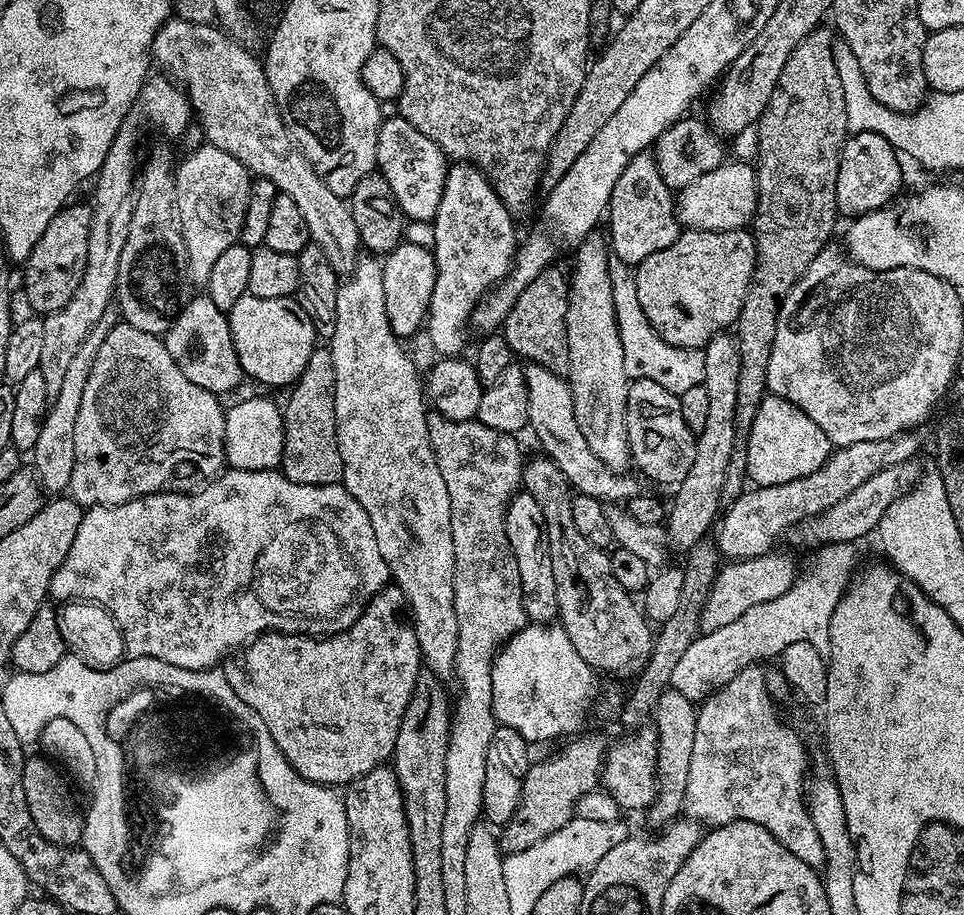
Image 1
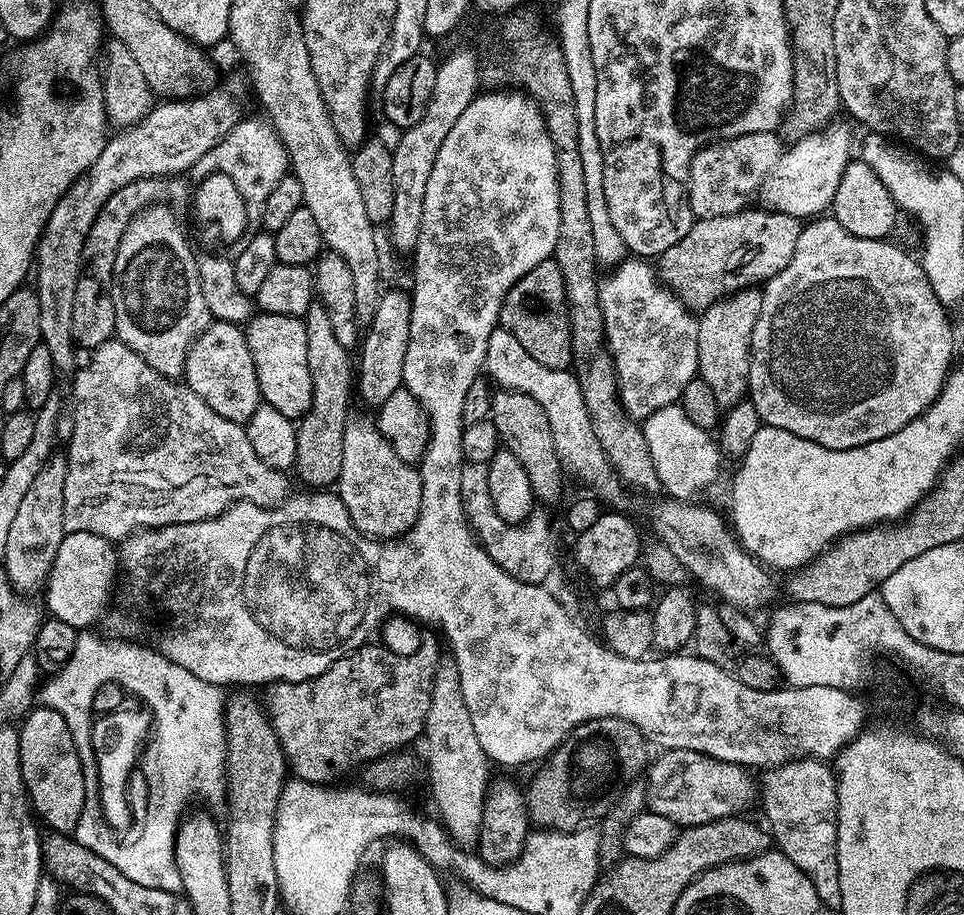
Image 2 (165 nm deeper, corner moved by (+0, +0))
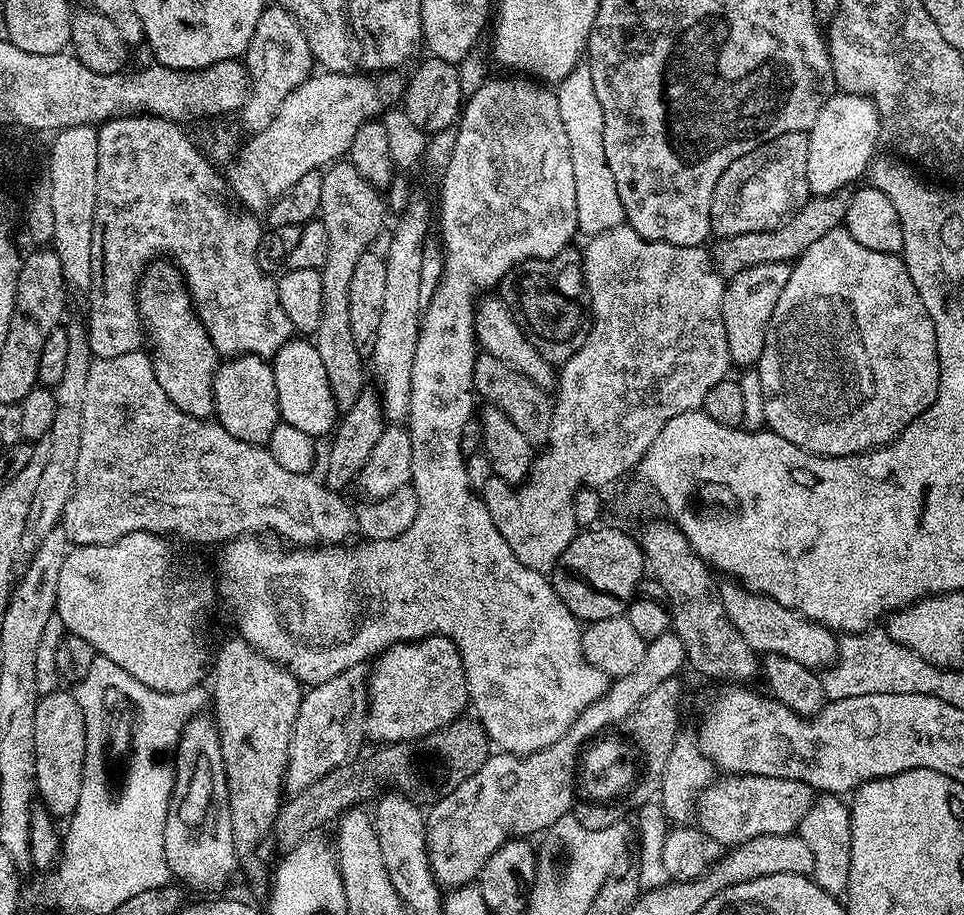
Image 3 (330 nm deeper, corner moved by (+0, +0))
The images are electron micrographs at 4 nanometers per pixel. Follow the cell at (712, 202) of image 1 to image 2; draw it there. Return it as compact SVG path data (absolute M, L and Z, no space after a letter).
M831 127L827 132L813 133L797 139L792 149L785 151L780 161L761 181L758 197L765 209L801 218L816 218L829 211L842 170L850 159L848 132L844 128Z

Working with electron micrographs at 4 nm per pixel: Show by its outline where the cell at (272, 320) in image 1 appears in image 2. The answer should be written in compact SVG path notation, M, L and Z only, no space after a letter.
M260 312L247 321L246 335L250 354L254 358L263 403L274 406L280 414L286 414L286 418L294 422L299 421L312 405L312 379L310 362L306 362L306 326L303 319L299 316L287 316L281 312Z

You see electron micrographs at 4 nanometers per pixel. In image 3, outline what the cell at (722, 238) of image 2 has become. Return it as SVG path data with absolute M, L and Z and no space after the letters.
M813 195L811 199L806 201L800 209L797 207L778 228L769 228L766 232L727 237L721 243L724 245L720 248L720 260L718 256L719 265L725 268L723 268L723 271L728 274L735 274L741 272L744 268L765 264L766 262L793 261L796 257L802 255L807 248L814 246L814 242L818 242L818 238L822 238L822 234L843 225L844 215L848 209L849 197L847 195Z

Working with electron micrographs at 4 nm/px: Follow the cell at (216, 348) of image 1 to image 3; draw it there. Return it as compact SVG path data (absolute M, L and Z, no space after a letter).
M243 355L224 362L216 369L214 382L215 419L234 438L247 444L267 445L274 426L281 423L278 410L278 390L274 386L272 365L267 359Z

